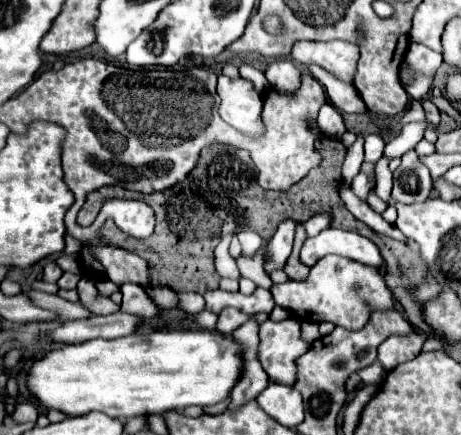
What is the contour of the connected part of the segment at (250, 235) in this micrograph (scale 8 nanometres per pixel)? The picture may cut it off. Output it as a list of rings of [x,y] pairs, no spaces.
[[[241,232],[241,234],[237,234],[237,238],[241,242],[243,256],[253,256],[263,246],[263,240],[255,232]]]

